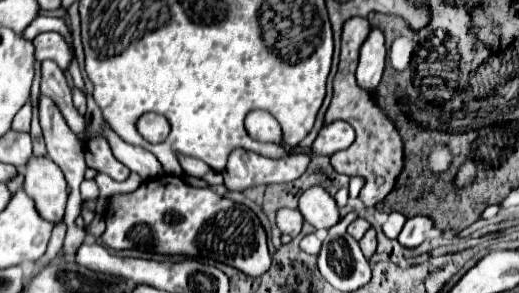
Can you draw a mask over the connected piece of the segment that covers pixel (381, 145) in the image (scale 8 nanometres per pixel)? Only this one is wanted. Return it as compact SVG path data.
M355 16L355 18L349 18L343 24L341 56L339 56L337 74L335 74L335 80L333 80L333 100L329 104L325 120L332 120L332 122L345 120L353 126L355 142L345 150L335 152L330 157L330 162L339 174L363 176L367 180L359 198L365 206L371 208L391 192L395 178L399 176L399 172L403 168L403 142L401 142L401 136L399 136L397 128L393 126L393 122L387 120L385 112L381 108L377 108L375 98L369 96L369 92L361 90L355 82L355 52L359 52L359 48L367 40L367 36L369 36L367 18Z

